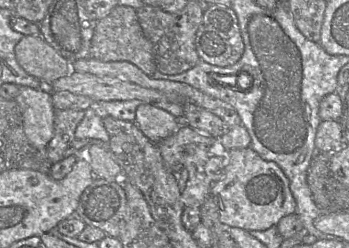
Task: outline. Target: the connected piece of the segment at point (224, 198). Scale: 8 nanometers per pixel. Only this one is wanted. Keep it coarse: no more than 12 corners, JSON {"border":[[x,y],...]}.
{"border":[[227,151],[210,197],[221,223],[264,231],[296,211],[289,180]]}

